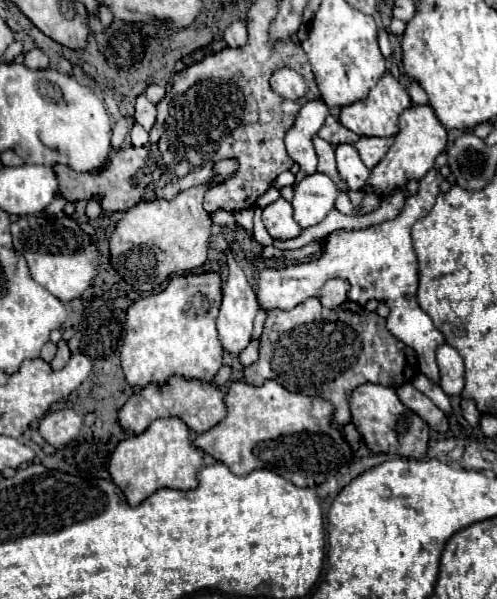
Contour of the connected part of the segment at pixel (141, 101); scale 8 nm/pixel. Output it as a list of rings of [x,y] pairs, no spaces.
[[[139,95],[137,103],[135,103],[135,115],[133,117],[145,131],[151,131],[151,127],[155,123],[155,105],[149,103],[145,95]]]

